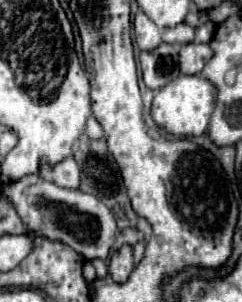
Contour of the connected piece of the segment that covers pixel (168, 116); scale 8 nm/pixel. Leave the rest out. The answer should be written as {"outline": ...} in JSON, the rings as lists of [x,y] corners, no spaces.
{"outline":[[[180,75],[176,77],[176,81],[170,81],[154,95],[152,119],[156,121],[158,127],[176,137],[202,135],[206,133],[210,115],[214,111],[214,97],[216,97],[216,87],[208,79],[202,79],[198,75]]]}

